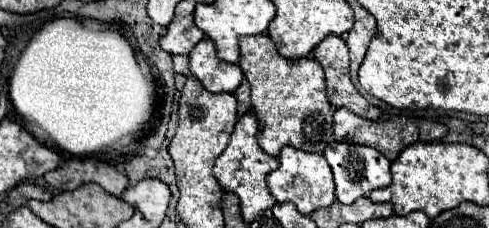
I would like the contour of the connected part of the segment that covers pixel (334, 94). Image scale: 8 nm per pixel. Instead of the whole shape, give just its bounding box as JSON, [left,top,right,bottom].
[313,35,381,119]

